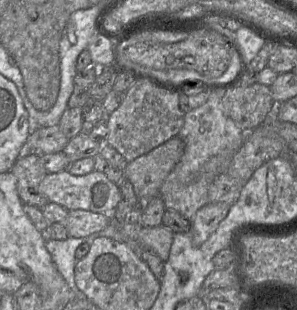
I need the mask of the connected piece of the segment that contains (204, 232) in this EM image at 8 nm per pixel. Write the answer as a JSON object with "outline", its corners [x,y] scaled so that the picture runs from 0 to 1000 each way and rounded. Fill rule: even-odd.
{"outline":[[[697,655],[677,668],[643,713],[643,755],[653,794],[673,797],[731,742],[764,697],[778,661]]]}

